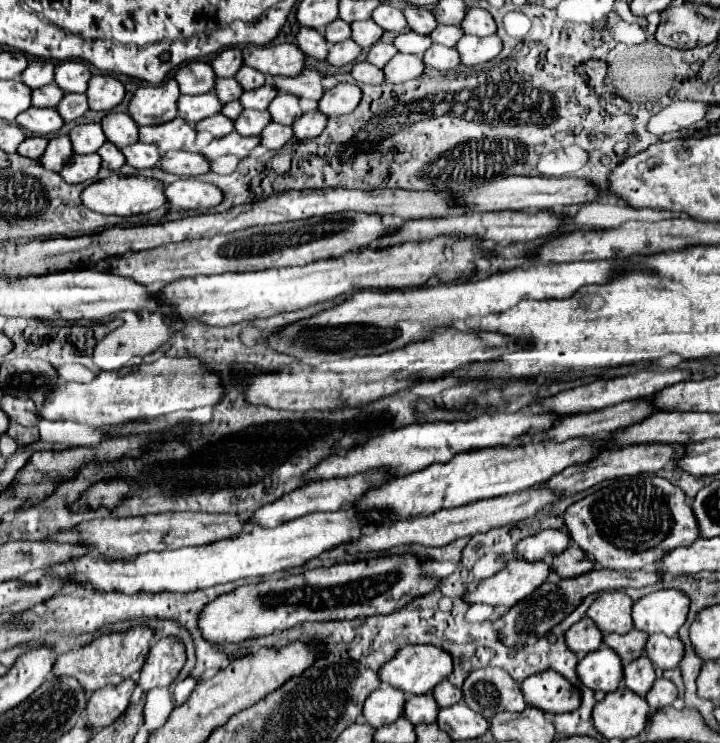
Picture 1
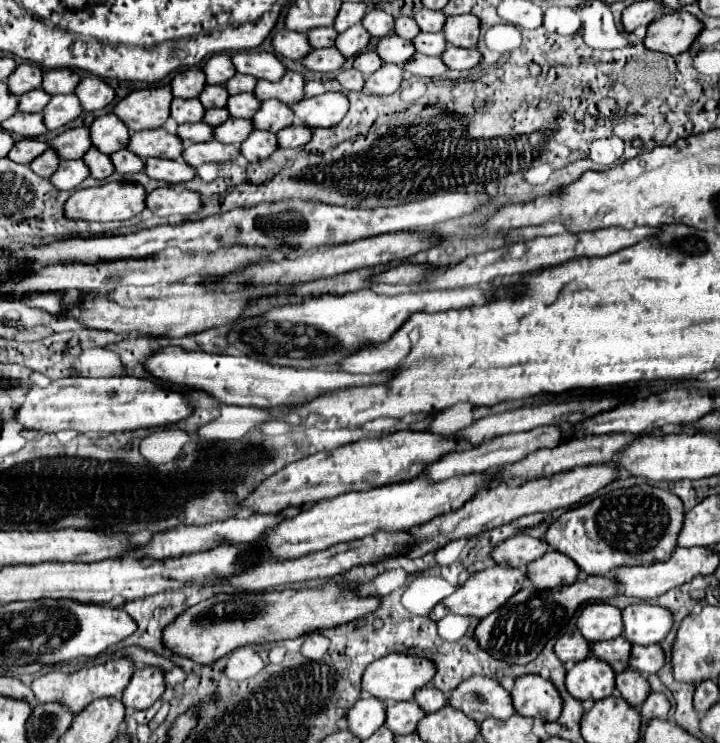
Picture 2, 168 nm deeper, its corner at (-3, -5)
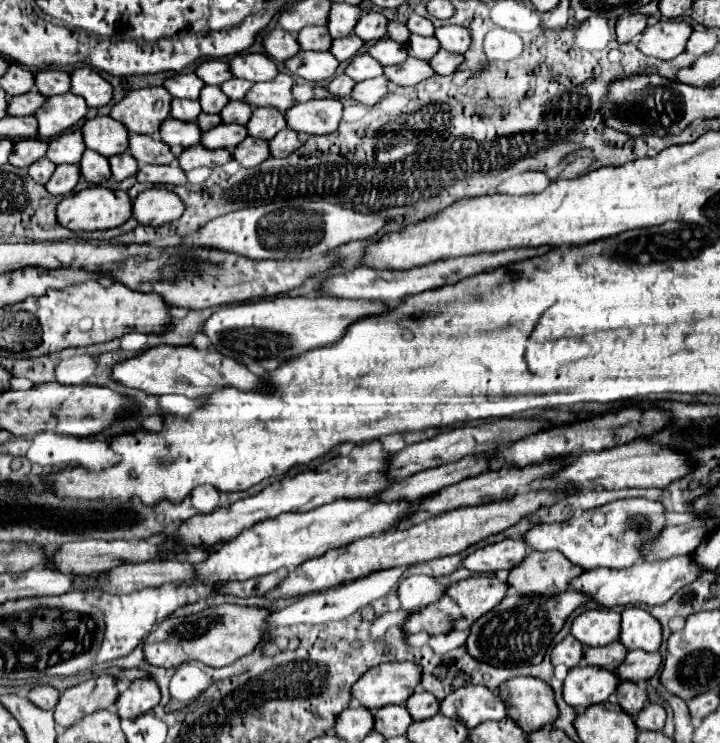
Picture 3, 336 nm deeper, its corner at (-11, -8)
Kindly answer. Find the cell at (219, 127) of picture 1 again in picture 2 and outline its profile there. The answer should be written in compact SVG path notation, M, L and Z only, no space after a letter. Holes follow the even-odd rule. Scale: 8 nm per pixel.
M182 123L176 129L176 135L182 141L190 141L190 143L200 143L200 141L210 141L212 139L212 127L200 123Z

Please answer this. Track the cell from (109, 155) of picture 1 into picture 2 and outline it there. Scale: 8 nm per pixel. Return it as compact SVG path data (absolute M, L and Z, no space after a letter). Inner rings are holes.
M90 147L90 149L84 153L82 159L84 159L84 163L86 163L88 169L90 169L90 177L94 177L94 179L98 179L98 181L102 181L102 179L106 179L108 175L114 173L114 165L112 165L110 157L104 155L104 153L100 153L96 147Z

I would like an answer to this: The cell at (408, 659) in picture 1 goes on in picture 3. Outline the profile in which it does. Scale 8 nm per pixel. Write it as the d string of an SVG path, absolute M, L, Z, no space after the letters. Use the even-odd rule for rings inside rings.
M384 662L370 668L352 686L352 698L370 710L388 704L406 704L420 682L422 668L416 662Z

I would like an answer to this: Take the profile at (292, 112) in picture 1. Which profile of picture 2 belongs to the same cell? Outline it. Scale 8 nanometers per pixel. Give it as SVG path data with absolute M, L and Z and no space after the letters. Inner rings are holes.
M276 99L262 101L260 109L252 117L254 129L264 129L264 131L270 131L270 133L278 133L280 129L284 129L292 123L294 123L292 109L284 103L280 103L280 101L276 101Z

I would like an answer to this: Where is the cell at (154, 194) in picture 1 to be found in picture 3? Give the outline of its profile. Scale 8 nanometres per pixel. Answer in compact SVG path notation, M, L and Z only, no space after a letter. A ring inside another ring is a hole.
M90 186L72 196L66 196L56 208L58 222L70 230L108 230L122 226L132 218L132 200L126 192L112 192L106 186Z

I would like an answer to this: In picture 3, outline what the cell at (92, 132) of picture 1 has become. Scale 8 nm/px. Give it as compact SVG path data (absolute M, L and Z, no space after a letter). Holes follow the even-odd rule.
M74 130L74 132L66 132L60 138L52 140L46 156L54 164L78 164L84 150L86 150L86 144L84 144L82 132Z

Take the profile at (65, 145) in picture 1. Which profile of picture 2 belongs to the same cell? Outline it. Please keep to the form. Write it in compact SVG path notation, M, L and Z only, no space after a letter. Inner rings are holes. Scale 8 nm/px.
M46 149L40 157L36 157L36 161L30 163L30 169L32 169L36 175L48 179L48 177L58 169L58 163L60 163L60 159L56 159L56 153L52 153L50 149Z

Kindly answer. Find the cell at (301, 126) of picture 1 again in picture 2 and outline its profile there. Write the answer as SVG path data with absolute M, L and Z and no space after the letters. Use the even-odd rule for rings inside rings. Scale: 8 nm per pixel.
M294 123L286 129L282 129L280 133L276 133L278 137L278 147L284 147L284 149L294 149L294 147L300 147L300 145L306 145L312 137L312 131L310 129L304 129L304 125L300 123Z

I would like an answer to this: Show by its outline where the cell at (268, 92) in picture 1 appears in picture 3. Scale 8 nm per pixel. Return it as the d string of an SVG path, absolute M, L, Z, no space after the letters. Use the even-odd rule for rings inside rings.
M240 100L240 102L228 102L224 106L224 110L220 112L222 116L222 122L230 124L230 122L236 122L236 124L248 124L248 116L252 116L254 108L252 104Z

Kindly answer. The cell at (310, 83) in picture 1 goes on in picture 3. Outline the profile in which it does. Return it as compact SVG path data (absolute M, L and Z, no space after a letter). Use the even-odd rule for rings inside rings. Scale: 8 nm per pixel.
M278 74L272 82L254 84L244 100L254 106L276 106L284 112L292 108L292 104L296 104L292 88L294 78L290 74Z

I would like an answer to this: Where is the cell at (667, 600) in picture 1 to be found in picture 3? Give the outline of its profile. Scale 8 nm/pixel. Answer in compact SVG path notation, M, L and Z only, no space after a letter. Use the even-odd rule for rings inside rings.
M630 606L622 612L622 632L620 632L620 642L628 648L628 650L646 650L646 652L656 652L662 644L662 624L644 608L638 606Z

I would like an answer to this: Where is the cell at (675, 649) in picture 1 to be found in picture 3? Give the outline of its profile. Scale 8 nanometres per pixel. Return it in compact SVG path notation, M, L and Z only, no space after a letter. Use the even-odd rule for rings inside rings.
M628 652L626 660L618 666L620 678L632 682L646 682L650 680L662 664L662 656L658 652Z

